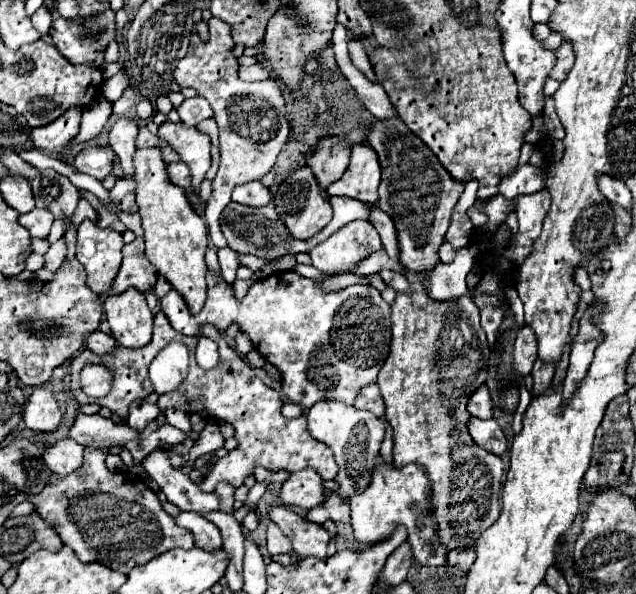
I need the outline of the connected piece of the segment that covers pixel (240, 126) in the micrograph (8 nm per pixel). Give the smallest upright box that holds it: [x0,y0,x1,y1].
[186,17,288,247]

